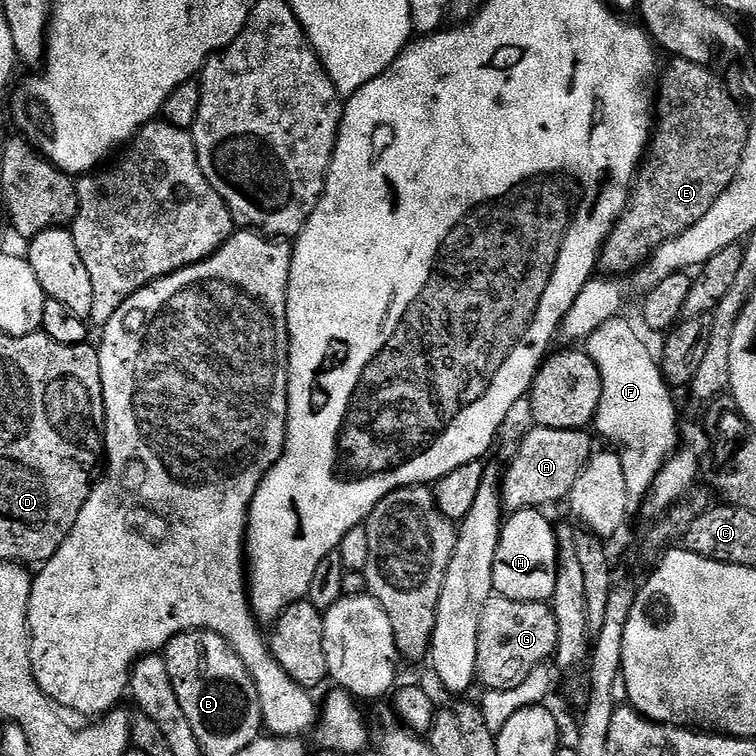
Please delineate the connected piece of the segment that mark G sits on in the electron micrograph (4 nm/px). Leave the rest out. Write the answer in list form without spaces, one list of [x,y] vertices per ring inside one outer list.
[[[493,594],[486,602],[482,622],[478,626],[478,662],[476,675],[479,683],[488,690],[510,690],[526,678],[535,668],[547,665],[556,655],[558,642],[558,622],[551,607],[538,600],[511,600],[505,596]]]

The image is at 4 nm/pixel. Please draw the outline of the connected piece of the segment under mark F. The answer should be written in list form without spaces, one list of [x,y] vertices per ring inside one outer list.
[[[617,318],[602,322],[598,330],[588,335],[586,351],[594,366],[598,366],[598,374],[602,374],[602,400],[598,402],[596,411],[595,435],[605,436],[610,443],[617,444],[612,446],[619,449],[622,471],[626,474],[629,501],[640,502],[648,495],[654,478],[678,447],[678,424],[676,428],[676,404],[672,401],[674,392],[664,382],[657,357],[644,345],[643,338],[632,329],[631,322],[624,319]]]

